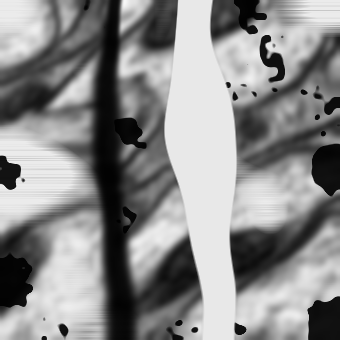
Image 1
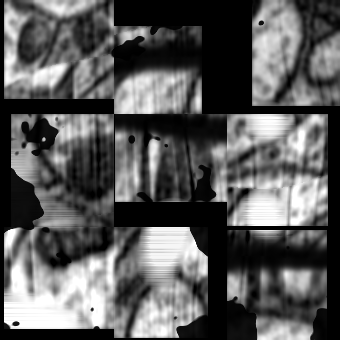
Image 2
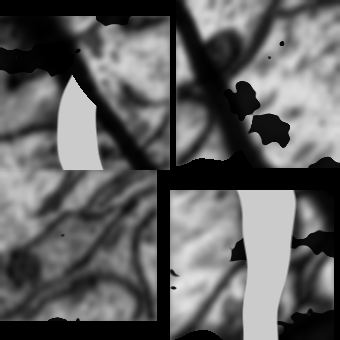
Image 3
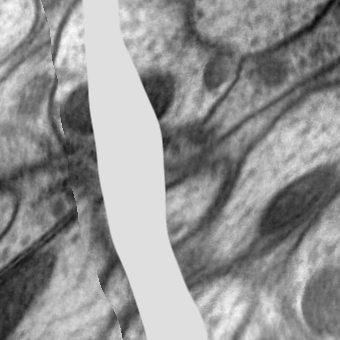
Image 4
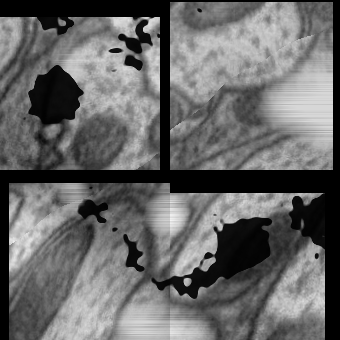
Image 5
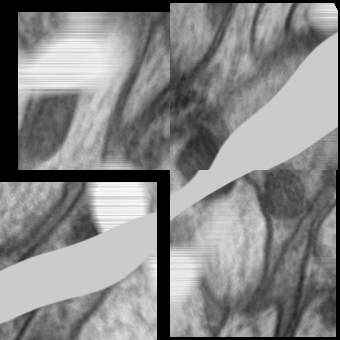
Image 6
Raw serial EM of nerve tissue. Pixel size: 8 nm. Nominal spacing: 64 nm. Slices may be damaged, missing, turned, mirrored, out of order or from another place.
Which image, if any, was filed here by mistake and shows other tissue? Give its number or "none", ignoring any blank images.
none

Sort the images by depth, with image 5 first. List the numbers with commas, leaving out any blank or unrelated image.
5, 2, 4, 1, 6, 3

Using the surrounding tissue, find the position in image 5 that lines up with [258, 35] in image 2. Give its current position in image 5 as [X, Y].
[261, 27]

